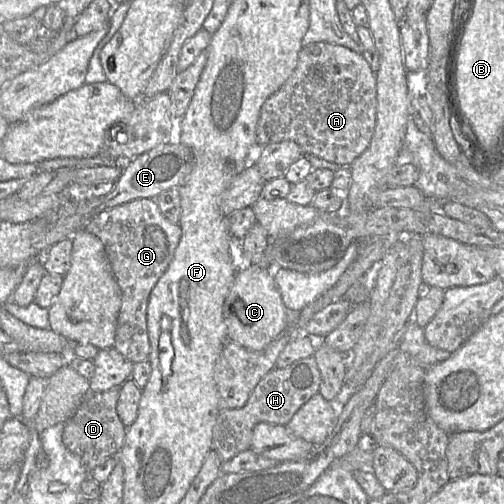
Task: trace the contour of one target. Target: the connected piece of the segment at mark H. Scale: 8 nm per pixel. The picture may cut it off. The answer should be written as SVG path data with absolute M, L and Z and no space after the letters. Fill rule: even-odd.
M313 356L300 359L285 368L274 368L260 380L242 408L220 411L213 429L213 450L218 453L222 463L232 459L240 452L249 450L252 443L253 429L257 424L265 422L287 426L302 405L319 393L319 388L320 371Z

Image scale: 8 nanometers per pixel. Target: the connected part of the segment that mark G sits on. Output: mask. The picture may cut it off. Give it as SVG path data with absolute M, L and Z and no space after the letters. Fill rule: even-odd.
M137 199L103 211L83 228L98 237L122 293L113 348L133 364L148 361L151 345L147 330L150 293L173 259L181 228L170 223L154 199Z

